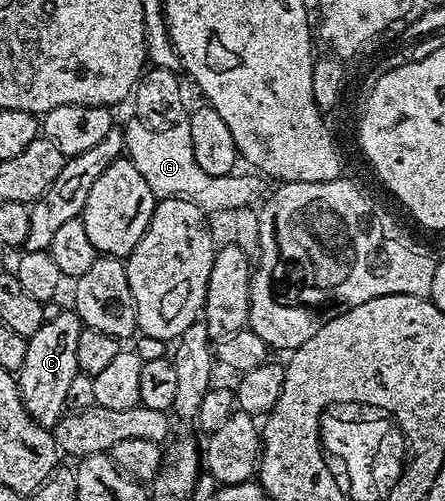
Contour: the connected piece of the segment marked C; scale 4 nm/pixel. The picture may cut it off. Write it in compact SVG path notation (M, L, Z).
M68 308L62 310L61 313L54 314L53 317L51 314L44 320L42 327L38 327L38 331L34 331L34 335L28 338L26 359L18 370L18 384L20 386L20 398L24 400L26 411L39 425L55 426L57 419L65 412L66 390L70 388L74 375L80 372L78 367L78 335L81 328L80 316L71 308Z

